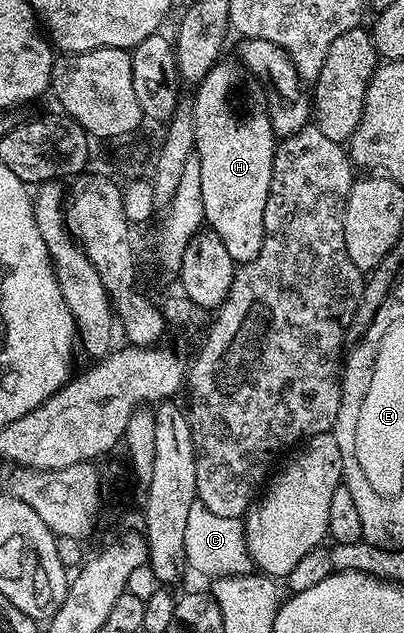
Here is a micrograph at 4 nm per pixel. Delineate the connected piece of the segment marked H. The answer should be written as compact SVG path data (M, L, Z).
M221 61L195 88L193 107L194 153L201 162L204 223L222 237L222 245L235 263L249 263L262 249L266 197L278 142L268 116L265 88L239 62Z

